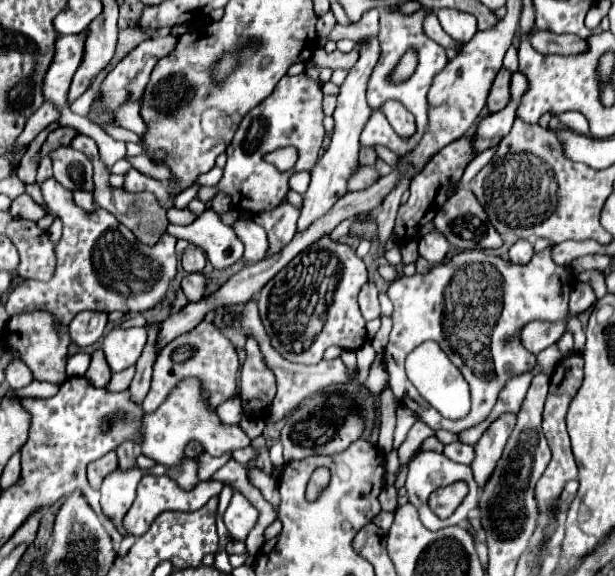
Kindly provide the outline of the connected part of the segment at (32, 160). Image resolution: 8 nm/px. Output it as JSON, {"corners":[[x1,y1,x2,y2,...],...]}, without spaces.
{"corners":[[56,122,56,124,50,124,50,128,44,128,44,130,30,142,28,152,24,154,22,162,20,162,18,168,16,168,16,176,18,176,24,184,34,184,34,182,36,182,36,168,38,168,38,160,40,160,40,158,36,158,36,154,38,154,38,150,40,150,40,146,44,144,46,136,48,136,54,128,58,128,58,126,60,126,58,122]]}

